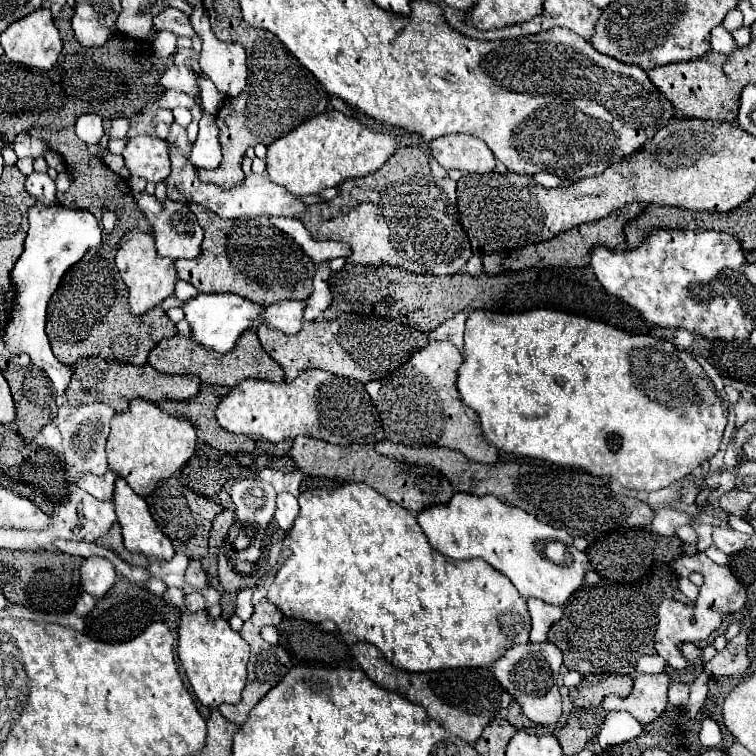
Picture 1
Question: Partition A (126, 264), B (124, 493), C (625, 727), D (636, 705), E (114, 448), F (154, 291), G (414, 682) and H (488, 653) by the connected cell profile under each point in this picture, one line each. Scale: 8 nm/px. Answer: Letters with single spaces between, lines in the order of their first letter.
A F
B
C
D
E
G
H

